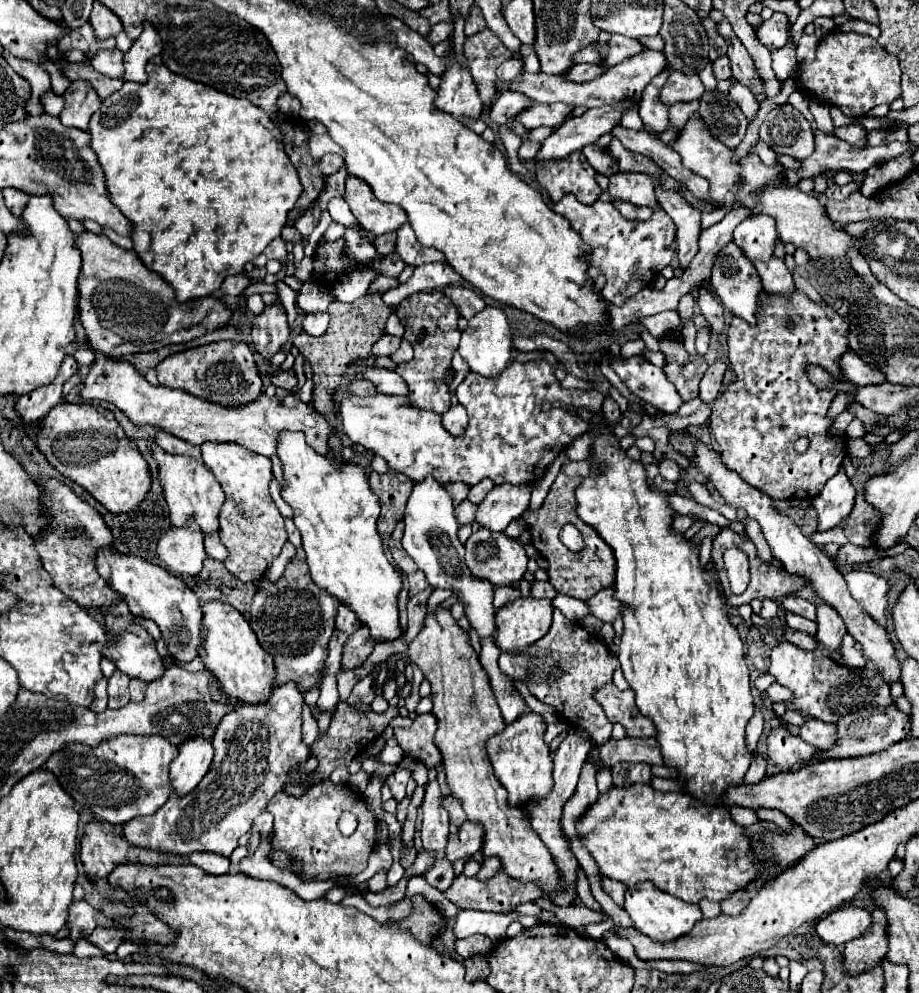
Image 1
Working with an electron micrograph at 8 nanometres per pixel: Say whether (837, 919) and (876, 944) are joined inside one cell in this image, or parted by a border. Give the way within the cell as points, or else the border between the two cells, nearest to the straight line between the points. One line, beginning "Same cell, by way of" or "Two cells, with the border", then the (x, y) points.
Two cells, with the border (842, 948), (843, 945), (846, 945), (850, 940), (855, 940), (870, 927), (870, 912)

